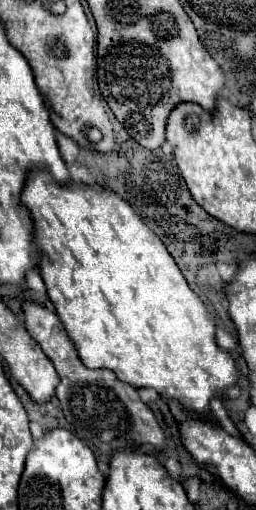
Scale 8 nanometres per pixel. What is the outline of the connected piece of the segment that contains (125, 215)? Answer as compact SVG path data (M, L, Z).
M34 171L32 175L28 175L28 181L26 181L24 191L22 191L22 203L30 209L32 219L34 219L36 241L38 241L38 247L42 251L40 275L42 275L42 279L46 283L48 297L54 303L56 313L58 313L60 321L64 323L66 333L74 341L82 363L88 369L102 369L102 367L104 369L110 369L110 371L116 373L116 377L120 381L130 383L136 389L144 389L144 387L156 389L162 397L174 399L180 405L184 405L186 409L192 409L192 411L196 411L200 415L208 415L210 413L210 401L216 399L216 397L224 397L224 391L238 381L236 363L234 363L234 359L232 359L232 355L228 351L224 351L224 349L218 347L218 343L216 343L216 321L214 321L214 317L206 309L206 303L190 289L188 281L184 279L182 271L174 263L174 257L168 253L168 249L164 247L164 243L160 241L160 237L154 231L150 231L150 227L146 227L142 223L142 219L138 219L138 215L134 213L134 209L124 199L120 199L118 195L114 195L112 191L98 191L96 187L76 185L74 181L72 181L72 185L62 187L62 185L54 183L54 179L48 173L44 173L44 171Z

